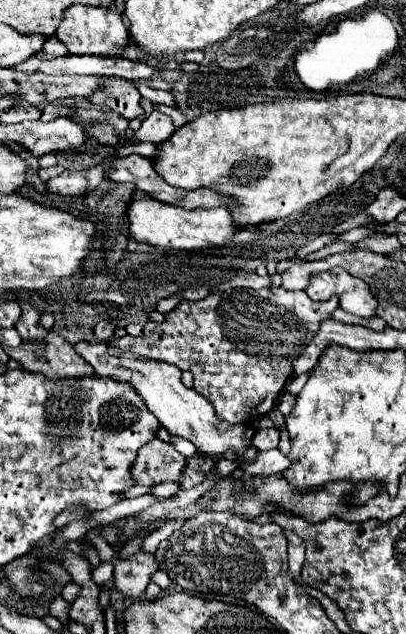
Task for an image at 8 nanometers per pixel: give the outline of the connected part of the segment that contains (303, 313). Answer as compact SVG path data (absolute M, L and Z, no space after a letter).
M282 287L278 289L232 289L232 291L224 291L224 293L210 293L208 297L200 299L200 301L182 301L176 309L172 309L170 313L164 315L164 321L162 323L152 323L148 321L144 325L144 331L140 337L132 337L132 335L124 335L120 339L112 339L108 343L108 351L116 357L120 353L132 353L132 355L138 355L138 357L144 357L144 359L152 359L152 361L164 361L164 363L170 363L170 365L176 365L180 371L190 371L194 375L194 389L204 395L216 409L216 415L228 423L250 423L254 419L260 419L262 415L266 415L274 405L276 405L276 397L278 393L284 389L284 385L292 379L292 361L296 357L300 357L300 353L304 351L304 347L312 341L312 337L316 335L318 327L320 327L320 321L328 319L330 313L338 307L338 299L336 297L330 297L328 301L324 303L316 303L312 301L306 291L286 291Z

